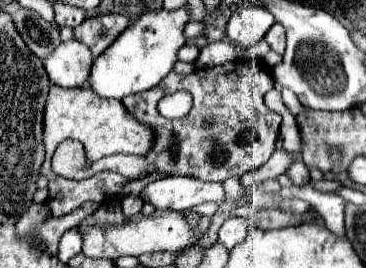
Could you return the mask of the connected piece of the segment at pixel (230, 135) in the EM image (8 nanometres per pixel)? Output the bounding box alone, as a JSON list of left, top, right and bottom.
[53,61,281,181]

